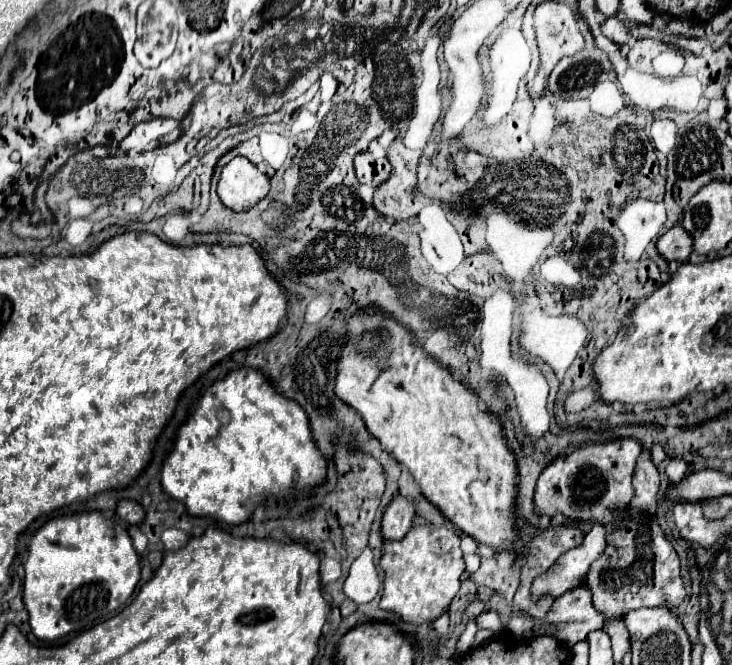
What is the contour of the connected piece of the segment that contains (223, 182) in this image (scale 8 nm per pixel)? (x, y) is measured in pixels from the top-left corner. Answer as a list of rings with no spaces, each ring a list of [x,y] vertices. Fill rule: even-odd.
[[[236,156],[232,158],[220,174],[218,180],[218,196],[224,206],[234,212],[244,212],[252,208],[260,198],[264,198],[270,190],[270,180],[264,172],[260,172],[248,158]]]

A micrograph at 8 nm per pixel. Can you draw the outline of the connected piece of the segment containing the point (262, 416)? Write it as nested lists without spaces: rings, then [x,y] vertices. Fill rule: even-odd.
[[[246,366],[232,370],[226,374],[226,378],[214,382],[210,390],[212,394],[202,394],[196,400],[188,420],[178,428],[176,444],[166,456],[160,472],[162,488],[172,498],[184,502],[192,516],[210,516],[224,520],[226,524],[242,524],[252,517],[260,498],[270,494],[288,496],[324,482],[326,460],[312,442],[308,414],[304,408],[300,408],[300,404],[276,392],[260,370]],[[220,406],[228,408],[232,414],[228,426],[222,426],[216,420],[216,408]]]

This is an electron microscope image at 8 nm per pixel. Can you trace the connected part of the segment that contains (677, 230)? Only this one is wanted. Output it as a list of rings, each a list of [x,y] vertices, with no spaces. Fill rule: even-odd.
[[[678,224],[674,228],[670,228],[666,234],[662,234],[656,242],[658,252],[666,258],[666,260],[678,260],[678,262],[686,262],[690,252],[692,252],[692,236]]]

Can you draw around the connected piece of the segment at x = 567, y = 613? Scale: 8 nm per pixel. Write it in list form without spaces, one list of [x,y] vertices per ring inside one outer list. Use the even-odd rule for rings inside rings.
[[[580,584],[568,592],[564,592],[562,596],[558,596],[550,608],[550,612],[544,618],[528,618],[528,616],[518,616],[512,618],[508,624],[508,630],[512,632],[512,636],[520,638],[520,640],[532,640],[536,636],[554,636],[558,642],[562,642],[564,646],[572,648],[576,642],[584,640],[592,630],[606,626],[606,618],[604,614],[600,614],[592,602],[592,592],[586,584]]]

